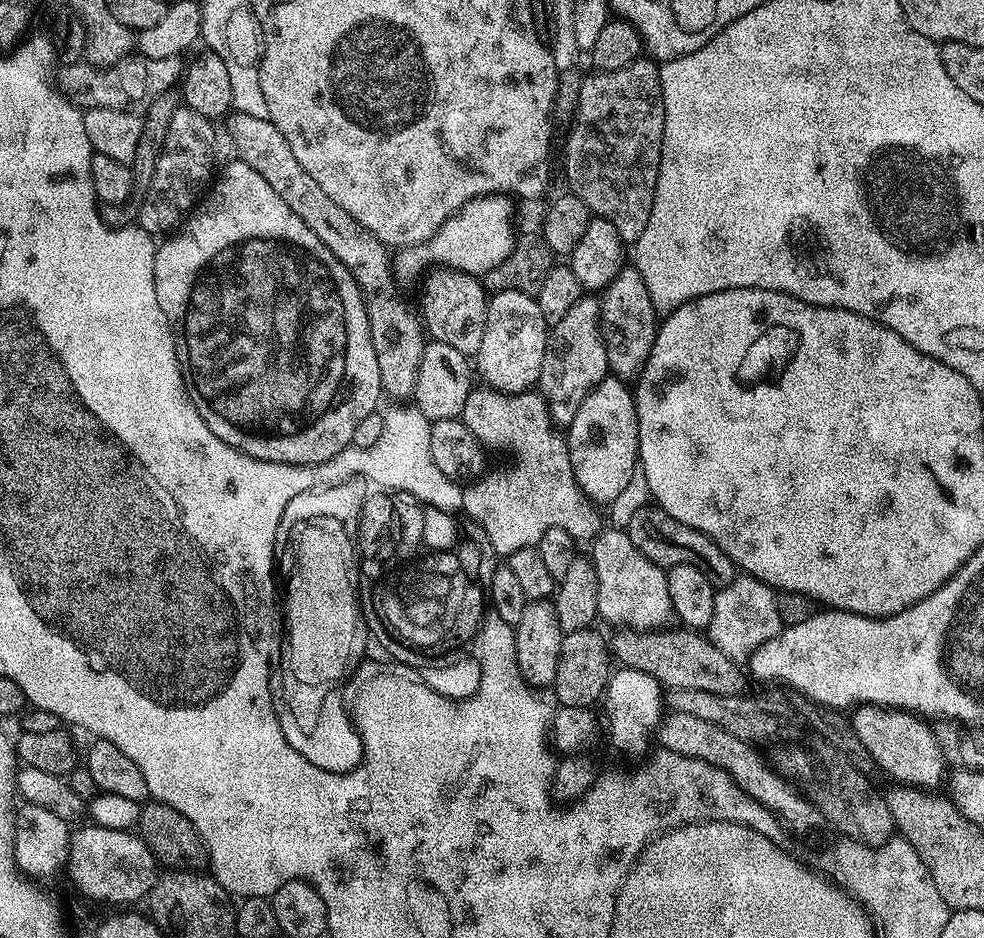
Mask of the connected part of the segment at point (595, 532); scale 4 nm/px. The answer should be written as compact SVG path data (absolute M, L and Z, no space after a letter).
M489 386L473 387L462 419L481 444L489 449L509 448L516 455L509 472L485 475L469 483L462 494L463 515L486 530L487 544L497 557L507 558L514 550L535 546L551 528L566 530L578 542L591 542L600 535L601 509L578 486L565 433L554 423L539 391L500 392Z

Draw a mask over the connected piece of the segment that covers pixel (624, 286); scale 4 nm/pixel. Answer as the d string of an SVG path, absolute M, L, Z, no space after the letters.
M625 266L603 289L599 301L600 333L606 346L608 371L613 376L635 378L644 369L658 327L658 313L654 302L650 302L650 290L646 290L646 282L642 282L642 274L638 274L635 266Z

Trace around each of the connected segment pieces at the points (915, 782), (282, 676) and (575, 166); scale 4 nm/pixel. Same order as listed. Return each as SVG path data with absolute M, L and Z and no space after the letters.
M866 706L851 713L852 729L856 732L858 738L862 740L866 749L870 750L871 757L877 762L877 766L885 777L893 776L895 783L900 786L911 786L921 790L936 790L940 783L945 783L946 761L940 744L936 741L936 733L931 723L925 722L919 715L902 712L899 709L884 709L875 706Z
M281 653L279 663L272 674L272 704L276 707L276 717L282 726L282 734L306 762L318 766L318 770L326 770L334 774L346 774L360 768L364 761L364 730L361 719L352 716L348 710L348 701L344 692L350 686L351 676L335 679L319 689L320 697L312 708L312 716L304 720L302 713L296 709L296 700L292 697L293 681L290 679L288 663L290 659Z
M641 58L630 62L630 66L622 66L622 70L610 70L602 72L592 70L589 76L585 75L580 82L578 98L574 109L576 117L572 120L572 129L568 132L568 141L564 144L564 176L568 179L571 195L576 196L588 208L592 216L601 216L623 238L625 245L636 243L638 234L646 230L646 222L650 222L650 210L654 206L654 190L656 179L660 169L660 151L662 150L662 138L664 137L664 103L662 102L662 90L660 89L660 69L657 61L652 58Z

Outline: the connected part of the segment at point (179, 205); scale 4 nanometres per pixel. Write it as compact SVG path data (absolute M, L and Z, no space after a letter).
M187 106L177 109L170 121L165 148L158 157L148 197L142 203L138 224L144 231L153 234L171 233L205 195L214 179L212 163L216 160L216 132L212 128L215 128L213 121L202 114L190 110Z

